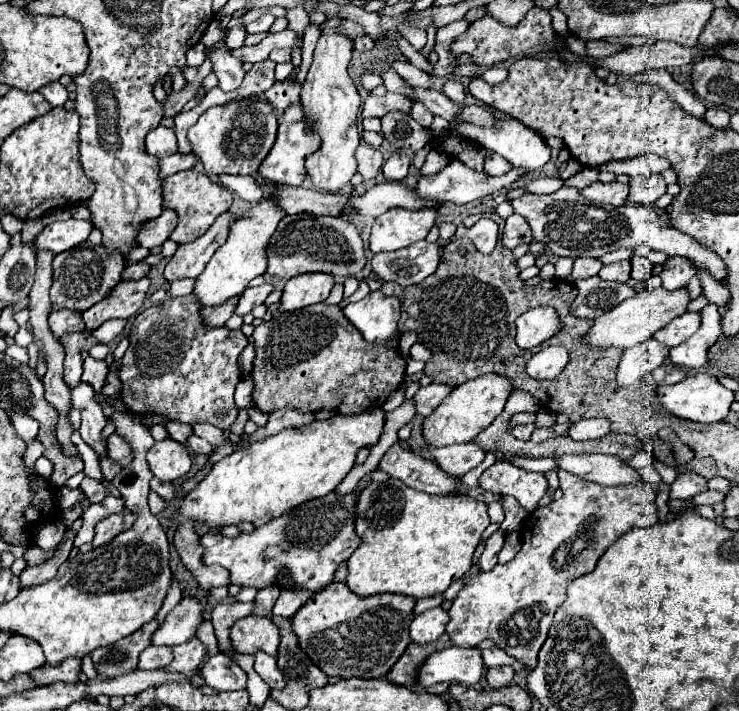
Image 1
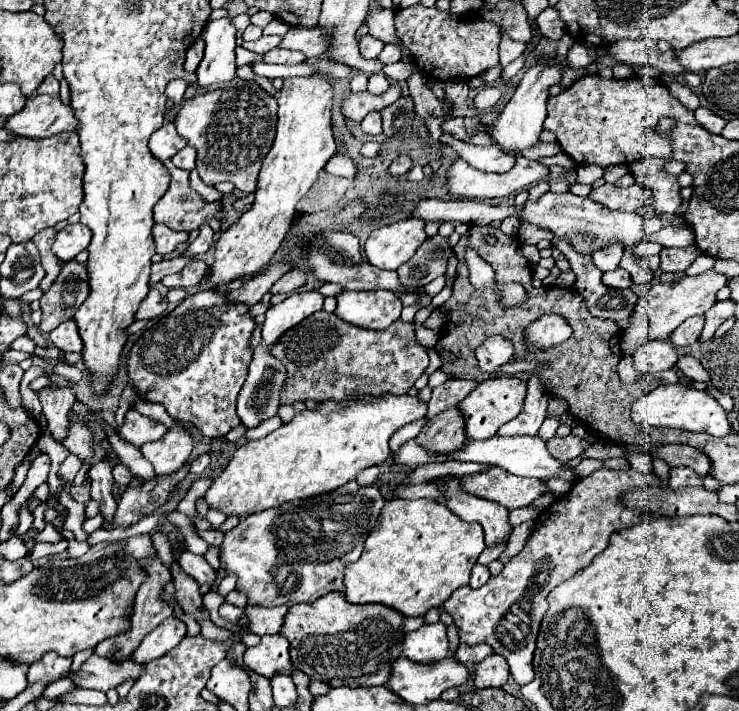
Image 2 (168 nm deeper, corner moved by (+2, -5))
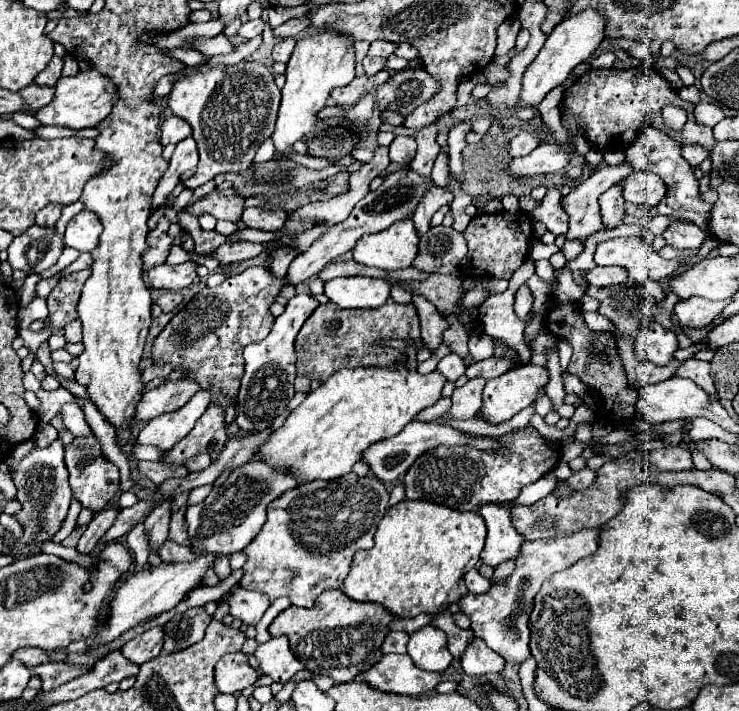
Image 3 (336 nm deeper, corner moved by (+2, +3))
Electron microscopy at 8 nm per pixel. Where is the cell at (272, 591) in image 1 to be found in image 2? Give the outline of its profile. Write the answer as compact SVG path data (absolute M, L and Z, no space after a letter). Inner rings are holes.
M246 606L250 620L250 630L258 636L264 634L278 634L284 622L284 616L288 612L286 606L274 606L274 608L258 608L258 606Z

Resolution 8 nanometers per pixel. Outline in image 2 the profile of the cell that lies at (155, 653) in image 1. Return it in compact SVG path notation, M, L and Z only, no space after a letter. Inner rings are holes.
M92 654L90 660L86 660L78 672L72 674L72 682L76 688L90 688L90 690L102 690L108 692L110 688L116 688L128 678L138 678L142 674L144 666L136 664L132 660L112 662L108 658L102 658L98 654Z

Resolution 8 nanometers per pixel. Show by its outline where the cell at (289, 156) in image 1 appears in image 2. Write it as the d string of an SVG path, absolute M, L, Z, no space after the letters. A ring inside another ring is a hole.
M322 74L286 78L282 90L276 94L276 102L278 130L270 152L262 160L256 200L236 224L220 232L214 246L216 256L210 268L210 280L222 292L226 290L228 282L240 276L258 274L268 266L292 226L298 200L310 190L310 186L316 182L318 172L336 152L330 122L332 84L328 78L324 78Z

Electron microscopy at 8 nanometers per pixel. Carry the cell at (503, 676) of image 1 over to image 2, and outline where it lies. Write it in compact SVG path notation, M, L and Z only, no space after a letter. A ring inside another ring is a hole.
M490 654L486 660L478 662L478 666L474 666L472 678L474 678L476 688L500 688L510 678L510 672L508 672L506 660L502 660L502 656Z

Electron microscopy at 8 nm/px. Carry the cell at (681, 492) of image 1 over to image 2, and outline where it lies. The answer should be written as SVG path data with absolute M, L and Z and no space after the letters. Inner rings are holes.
M670 468L670 478L668 478L670 488L686 488L686 486L702 486L702 478L692 470L692 468Z

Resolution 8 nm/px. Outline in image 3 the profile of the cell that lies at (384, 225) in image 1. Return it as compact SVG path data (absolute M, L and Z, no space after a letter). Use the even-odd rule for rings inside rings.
M412 218L398 220L390 228L366 234L354 248L354 260L382 270L408 268L418 252L418 232Z

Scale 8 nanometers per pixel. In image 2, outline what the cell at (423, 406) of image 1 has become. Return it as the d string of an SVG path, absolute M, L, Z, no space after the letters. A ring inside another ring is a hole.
M452 378L446 384L438 386L432 390L432 398L428 402L428 418L434 418L438 412L456 406L458 402L464 400L480 382L474 380L462 380L462 378Z

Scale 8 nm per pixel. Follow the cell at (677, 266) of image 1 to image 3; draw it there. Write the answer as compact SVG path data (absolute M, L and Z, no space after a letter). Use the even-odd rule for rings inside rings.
M674 222L662 234L666 244L676 250L696 250L706 240L706 232L702 232L696 224L690 222Z

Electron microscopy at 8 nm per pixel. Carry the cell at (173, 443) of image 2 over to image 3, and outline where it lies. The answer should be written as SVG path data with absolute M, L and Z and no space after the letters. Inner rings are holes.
M198 392L190 398L188 404L184 404L180 410L162 414L140 430L136 442L138 444L150 444L160 448L162 452L170 450L174 444L178 444L196 424L196 420L206 412L210 404L210 392Z

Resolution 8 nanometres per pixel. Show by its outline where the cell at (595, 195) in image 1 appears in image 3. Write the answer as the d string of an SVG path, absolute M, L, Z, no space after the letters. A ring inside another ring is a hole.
M632 172L628 178L622 180L622 194L624 194L624 200L632 204L656 206L664 198L666 186L656 174Z

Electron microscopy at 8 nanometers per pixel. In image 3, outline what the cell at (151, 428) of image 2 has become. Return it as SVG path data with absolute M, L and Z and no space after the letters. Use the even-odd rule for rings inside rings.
M186 380L168 382L160 388L154 388L142 396L142 400L136 406L134 420L152 420L160 414L174 412L182 408L192 396L194 396L194 384Z

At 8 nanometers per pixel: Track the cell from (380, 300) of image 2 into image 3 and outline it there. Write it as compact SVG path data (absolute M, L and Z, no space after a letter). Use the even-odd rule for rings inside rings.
M366 276L334 278L324 284L324 294L340 308L374 310L384 306L390 298L390 284L386 280Z

